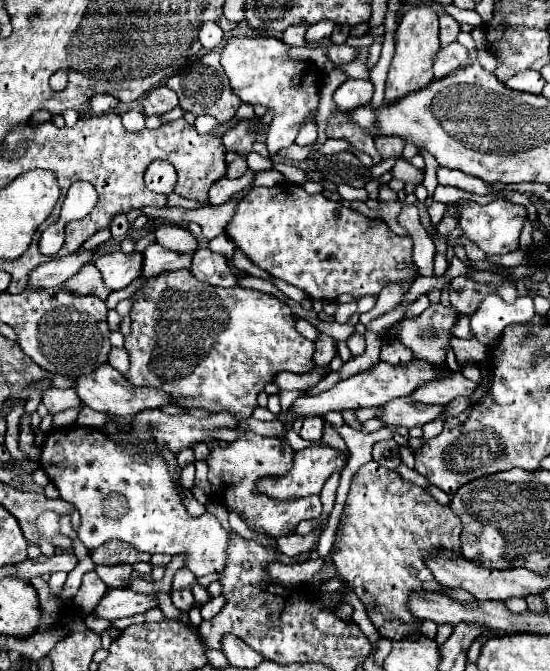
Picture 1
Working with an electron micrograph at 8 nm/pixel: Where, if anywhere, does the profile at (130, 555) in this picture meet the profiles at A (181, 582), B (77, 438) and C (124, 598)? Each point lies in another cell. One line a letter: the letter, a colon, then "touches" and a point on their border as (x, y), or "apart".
A: apart
B: touches (122, 541)
C: apart

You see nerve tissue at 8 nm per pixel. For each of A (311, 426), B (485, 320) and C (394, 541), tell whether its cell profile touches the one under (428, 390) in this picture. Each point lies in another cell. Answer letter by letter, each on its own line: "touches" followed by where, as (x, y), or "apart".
A: apart
B: apart
C: apart

